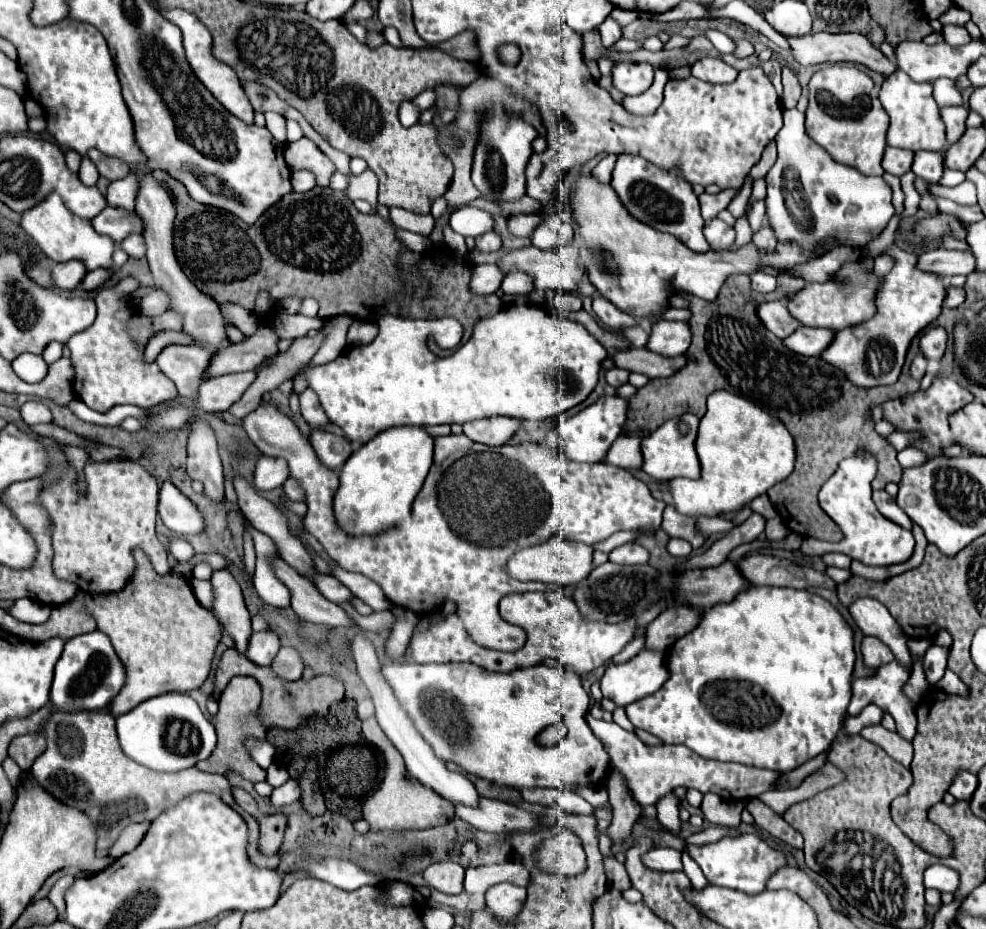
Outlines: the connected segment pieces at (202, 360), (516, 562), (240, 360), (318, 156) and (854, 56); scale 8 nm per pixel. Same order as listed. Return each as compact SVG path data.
M170 344L158 356L156 364L176 384L178 394L194 400L198 384L202 384L202 368L206 368L210 354L196 344Z
M552 536L544 544L522 548L506 562L506 572L516 580L536 580L560 586L582 582L590 574L590 568L592 568L592 548L582 542L572 542L564 538L560 540L560 536Z
M260 326L256 334L246 338L242 344L230 344L216 352L204 372L204 378L256 370L262 356L272 356L274 352L278 352L278 340L280 338L272 328Z
M300 138L298 142L286 144L284 160L292 172L296 170L312 172L316 176L316 186L320 188L328 188L330 178L336 172L334 164L308 138Z
M820 32L820 34L806 34L806 36L800 36L800 38L788 38L790 42L790 48L792 48L792 56L804 64L804 66L810 66L810 64L824 64L824 62L830 62L830 64L836 64L836 62L854 62L854 64L862 64L882 76L890 76L892 72L898 70L898 66L894 62L890 62L866 36L858 34L858 32L852 32L852 34L828 34L828 32Z

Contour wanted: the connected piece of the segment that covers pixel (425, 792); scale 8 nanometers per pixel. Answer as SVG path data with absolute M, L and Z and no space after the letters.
M368 720L366 724L362 724L362 732L364 738L374 744L382 756L384 756L384 778L378 786L378 790L366 798L366 802L362 804L362 818L370 824L370 832L382 832L382 830L426 830L426 828L434 828L434 826L442 826L448 820L454 818L452 806L442 800L434 790L422 786L418 780L412 780L406 776L406 768L402 764L402 756L398 754L398 750L390 744L390 740L386 740L384 732L378 728L376 720Z

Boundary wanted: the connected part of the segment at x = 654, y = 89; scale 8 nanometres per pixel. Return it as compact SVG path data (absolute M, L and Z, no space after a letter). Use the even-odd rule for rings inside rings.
M656 68L656 74L654 74L654 82L652 86L638 94L638 96L626 96L622 100L624 108L632 114L652 114L660 102L662 102L662 92L664 92L664 84L668 82L670 78L670 72L666 68Z

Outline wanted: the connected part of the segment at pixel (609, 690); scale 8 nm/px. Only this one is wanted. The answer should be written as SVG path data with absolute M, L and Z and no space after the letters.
M642 650L624 664L610 664L600 678L604 698L626 706L654 694L666 682L666 658L660 652Z

